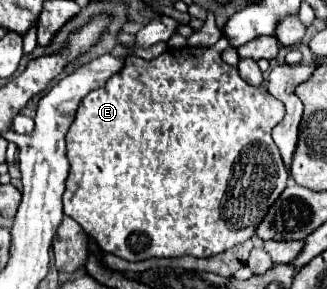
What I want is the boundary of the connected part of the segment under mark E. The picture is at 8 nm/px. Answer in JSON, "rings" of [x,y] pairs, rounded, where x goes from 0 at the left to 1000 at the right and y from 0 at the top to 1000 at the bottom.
{"rings":[[[593,159],[520,166],[520,173],[508,173],[502,187],[489,187],[483,201],[471,201],[471,208],[440,208],[440,201],[422,201],[422,194],[385,194],[379,208],[385,208],[385,215],[379,215],[379,235],[373,235],[367,249],[355,249],[312,304],[281,311],[281,318],[251,346],[251,360],[245,360],[245,374],[239,374],[239,388],[232,388],[232,408],[226,408],[226,422],[220,422],[220,436],[214,436],[208,464],[202,464],[202,547],[208,547],[208,561],[214,561],[214,595],[208,595],[208,616],[202,616],[196,740],[220,747],[220,754],[257,789],[257,803],[263,803],[294,844],[306,844],[306,858],[312,858],[318,872],[355,879],[355,886],[367,886],[367,893],[379,893],[379,900],[404,900],[404,907],[446,900],[446,893],[489,893],[489,886],[502,886],[502,893],[520,893],[520,886],[569,886],[569,879],[606,886],[606,893],[636,893],[636,886],[673,879],[673,872],[685,872],[685,865],[697,865],[697,858],[709,858],[709,851],[722,851],[722,844],[734,844],[734,837],[746,837],[746,830],[765,830],[765,824],[783,810],[783,789],[795,782],[795,768],[801,768],[801,754],[813,747],[820,720],[826,720],[826,713],[844,699],[844,685],[869,664],[875,630],[881,630],[881,616],[887,616],[887,602],[875,595],[869,561],[862,561],[862,547],[856,547],[856,519],[850,519],[850,505],[838,498],[838,484],[832,484],[832,471],[826,471],[832,443],[869,408],[869,367],[862,367],[862,353],[856,353],[850,339],[838,339],[838,332],[813,311],[813,298],[771,298],[771,291],[746,284],[746,277],[734,270],[728,242],[722,242],[716,228],[697,228],[697,221],[673,201],[673,180],[654,173],[654,159],[648,159],[648,166],[612,166],[612,159],[606,159],[606,166],[593,166]]]}

